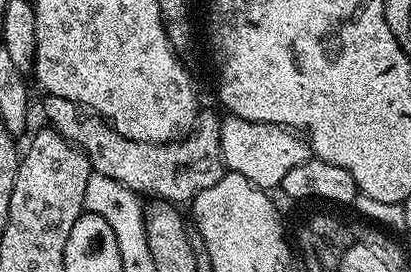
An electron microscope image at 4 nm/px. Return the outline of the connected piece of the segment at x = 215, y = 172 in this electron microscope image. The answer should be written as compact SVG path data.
M46 94L42 110L46 113L49 129L79 146L95 174L103 174L124 184L135 194L151 194L154 200L175 204L189 203L204 188L212 188L222 179L224 163L220 148L219 115L199 113L197 123L189 135L172 142L137 142L120 136L103 118L87 112L80 104L64 100L64 96Z

